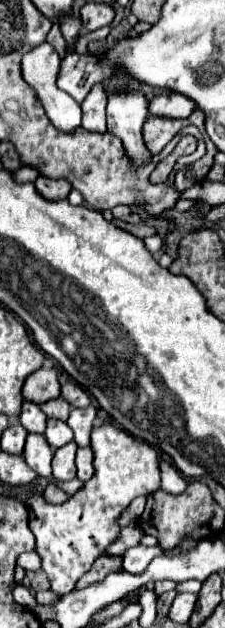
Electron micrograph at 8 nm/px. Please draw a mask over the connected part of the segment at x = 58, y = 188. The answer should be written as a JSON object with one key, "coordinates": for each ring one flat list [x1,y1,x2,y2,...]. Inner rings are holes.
{"coordinates":[[39,177,35,181,37,191,49,199,49,201,57,201,57,199,67,199,69,191,71,191,71,183,69,181,59,181,59,179,49,179,49,177]]}

